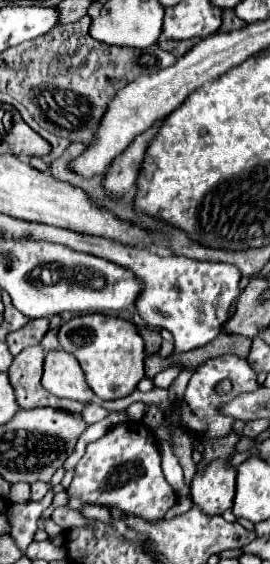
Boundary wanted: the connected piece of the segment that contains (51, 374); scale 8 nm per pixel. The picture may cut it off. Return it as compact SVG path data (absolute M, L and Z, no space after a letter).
M65 350L47 352L41 384L47 392L51 392L57 398L89 404L95 396L89 384L85 382L79 362Z

